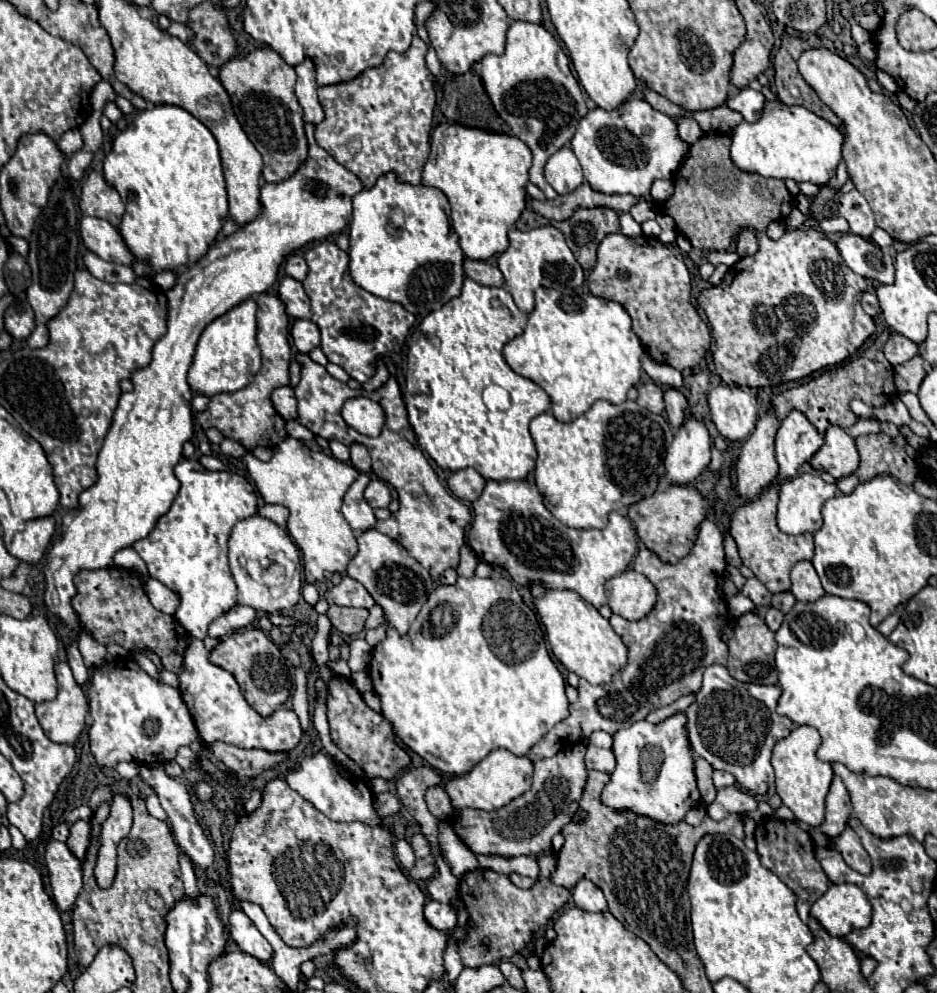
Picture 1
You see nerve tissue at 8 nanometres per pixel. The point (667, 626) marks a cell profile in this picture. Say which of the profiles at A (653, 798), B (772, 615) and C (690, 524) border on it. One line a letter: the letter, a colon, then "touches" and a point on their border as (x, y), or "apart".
A: touches (629, 726)
B: apart
C: touches (684, 555)

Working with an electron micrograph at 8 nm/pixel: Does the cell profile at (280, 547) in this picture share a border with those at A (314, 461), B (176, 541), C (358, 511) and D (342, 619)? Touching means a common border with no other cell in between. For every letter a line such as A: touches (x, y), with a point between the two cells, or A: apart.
A: touches (300, 552)
B: touches (228, 557)
C: apart
D: apart

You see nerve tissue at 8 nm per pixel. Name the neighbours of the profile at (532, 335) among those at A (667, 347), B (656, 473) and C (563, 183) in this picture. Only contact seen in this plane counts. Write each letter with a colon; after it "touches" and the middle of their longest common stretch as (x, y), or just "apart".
A: touches (625, 311)
B: touches (586, 411)
C: apart

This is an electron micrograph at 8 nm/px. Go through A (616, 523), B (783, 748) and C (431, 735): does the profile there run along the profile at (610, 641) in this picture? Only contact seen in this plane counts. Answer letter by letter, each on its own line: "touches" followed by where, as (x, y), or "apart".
A: touches (578, 594)
B: apart
C: touches (544, 634)

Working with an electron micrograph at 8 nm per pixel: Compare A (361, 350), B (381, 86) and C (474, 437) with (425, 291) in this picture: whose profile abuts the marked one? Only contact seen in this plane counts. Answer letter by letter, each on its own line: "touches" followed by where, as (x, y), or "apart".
A: touches (373, 293)
B: touches (398, 178)
C: touches (446, 301)

